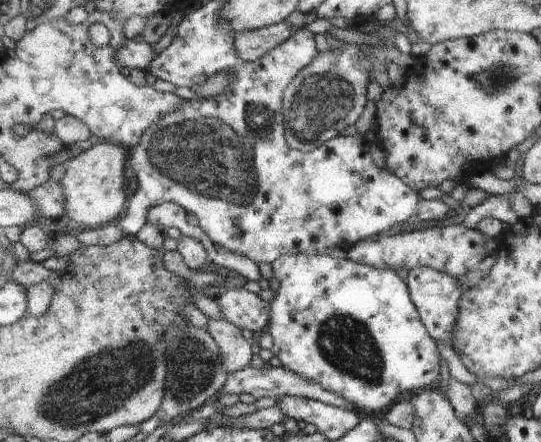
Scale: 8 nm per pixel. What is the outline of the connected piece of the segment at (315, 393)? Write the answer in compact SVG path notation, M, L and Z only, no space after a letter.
M285 366L279 367L268 367L255 369L253 367L247 367L243 370L239 370L239 372L235 372L235 374L228 374L227 382L225 386L221 388L221 392L219 392L216 399L223 394L251 394L256 400L261 400L261 398L280 398L283 397L301 397L306 399L313 399L323 402L323 404L328 404L329 406L345 406L345 408L354 407L347 398L343 398L343 396L339 396L339 394L335 394L335 392L331 392L329 390L325 390L319 382L311 382L311 380L307 380L307 378L303 378L303 376L299 376L299 374L295 374L293 370L289 370L289 368L285 368Z

